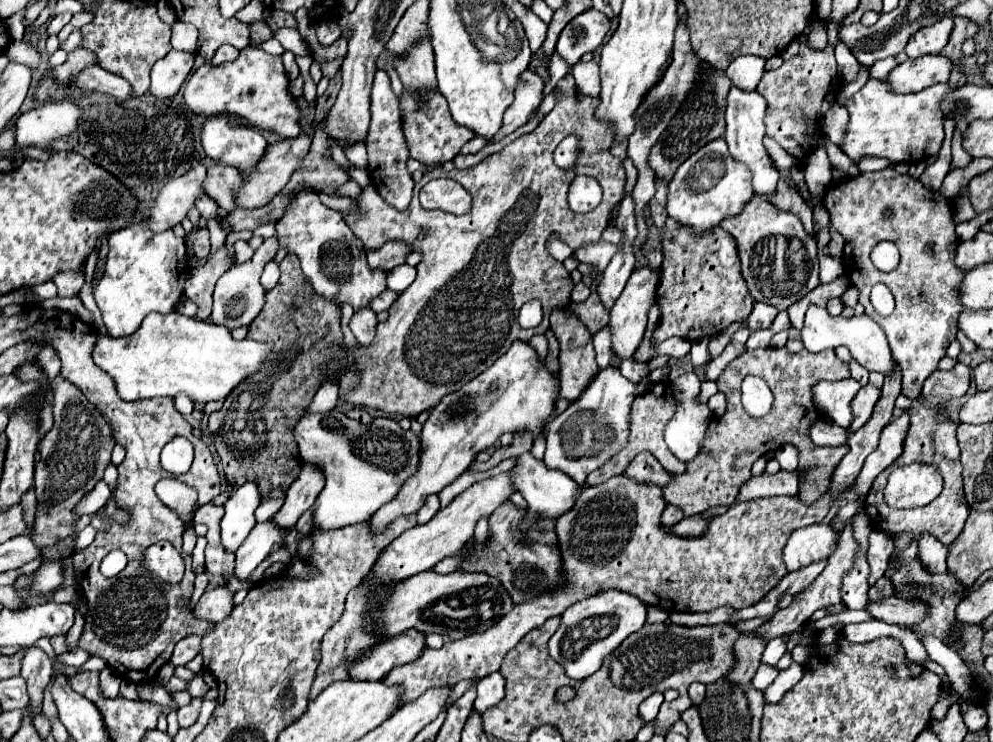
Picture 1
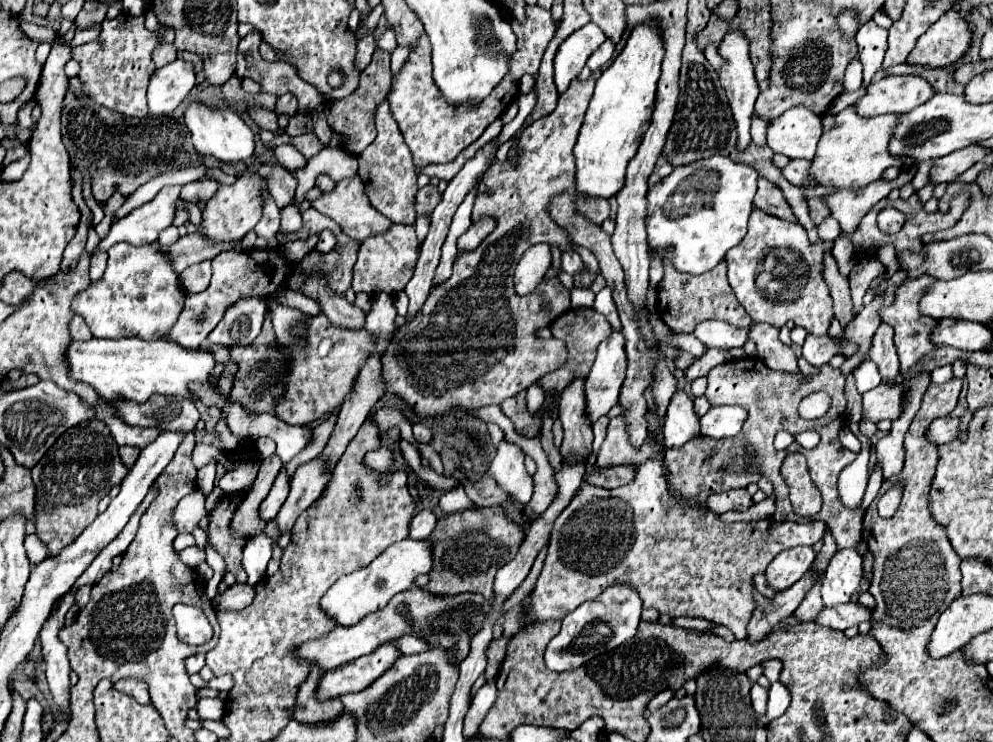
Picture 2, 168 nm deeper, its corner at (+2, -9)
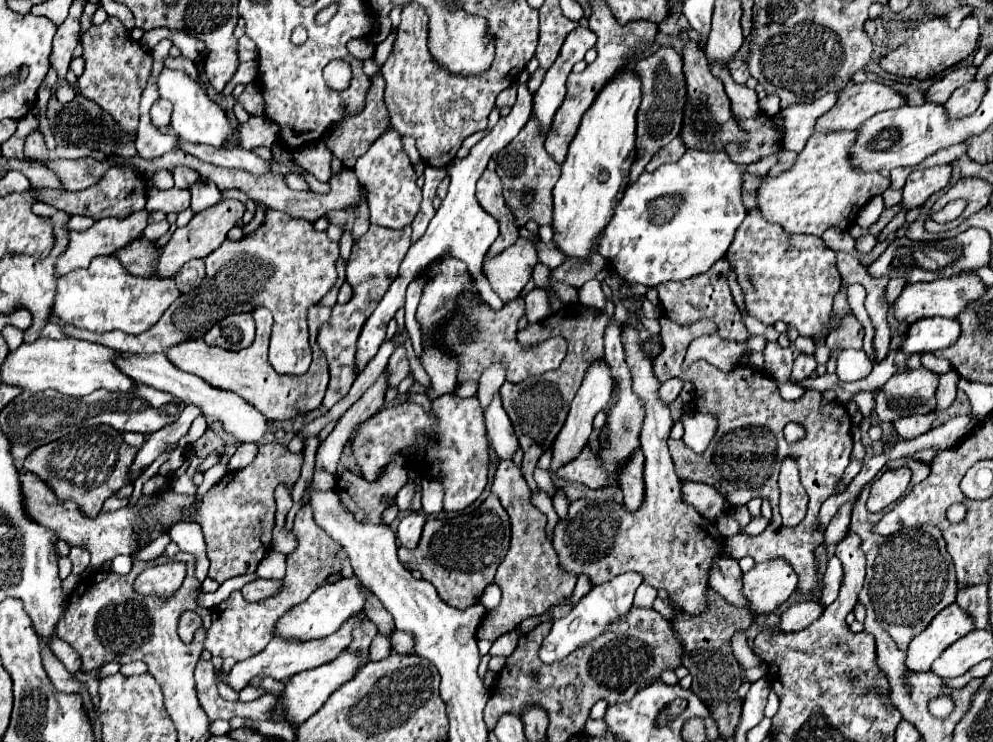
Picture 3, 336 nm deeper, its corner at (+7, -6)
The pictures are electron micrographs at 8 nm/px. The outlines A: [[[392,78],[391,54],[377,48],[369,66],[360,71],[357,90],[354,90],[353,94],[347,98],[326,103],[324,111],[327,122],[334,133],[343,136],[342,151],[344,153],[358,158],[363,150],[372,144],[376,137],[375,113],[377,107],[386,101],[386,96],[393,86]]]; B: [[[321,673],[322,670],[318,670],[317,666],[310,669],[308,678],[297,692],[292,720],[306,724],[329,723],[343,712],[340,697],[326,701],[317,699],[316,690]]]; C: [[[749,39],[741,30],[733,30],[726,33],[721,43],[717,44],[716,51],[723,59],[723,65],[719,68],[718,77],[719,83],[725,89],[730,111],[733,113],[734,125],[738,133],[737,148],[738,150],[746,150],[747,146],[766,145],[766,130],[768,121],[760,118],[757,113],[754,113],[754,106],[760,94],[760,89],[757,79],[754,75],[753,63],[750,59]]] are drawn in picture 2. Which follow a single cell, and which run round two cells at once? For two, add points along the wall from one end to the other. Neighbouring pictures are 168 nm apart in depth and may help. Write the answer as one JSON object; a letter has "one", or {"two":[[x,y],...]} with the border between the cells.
{"A":"one","B":"one","C":{"two":[[754,113],[751,116],[751,123],[749,125],[752,143]]}}

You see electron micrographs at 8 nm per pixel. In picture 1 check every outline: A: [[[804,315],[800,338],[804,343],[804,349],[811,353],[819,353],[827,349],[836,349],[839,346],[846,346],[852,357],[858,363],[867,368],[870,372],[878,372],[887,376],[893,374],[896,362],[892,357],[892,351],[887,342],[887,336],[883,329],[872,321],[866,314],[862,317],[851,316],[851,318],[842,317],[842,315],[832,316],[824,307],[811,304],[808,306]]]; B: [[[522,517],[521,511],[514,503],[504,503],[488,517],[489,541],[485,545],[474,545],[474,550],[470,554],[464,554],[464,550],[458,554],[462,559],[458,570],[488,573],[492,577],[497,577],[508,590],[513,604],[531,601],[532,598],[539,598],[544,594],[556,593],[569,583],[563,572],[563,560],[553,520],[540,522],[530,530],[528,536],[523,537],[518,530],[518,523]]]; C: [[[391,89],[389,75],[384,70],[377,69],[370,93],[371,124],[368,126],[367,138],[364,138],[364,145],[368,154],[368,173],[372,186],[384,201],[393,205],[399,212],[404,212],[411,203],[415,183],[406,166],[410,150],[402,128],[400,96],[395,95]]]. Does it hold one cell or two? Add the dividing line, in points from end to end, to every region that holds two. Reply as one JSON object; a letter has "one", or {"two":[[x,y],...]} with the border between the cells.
{"A":"one","B":"one","C":"one"}

